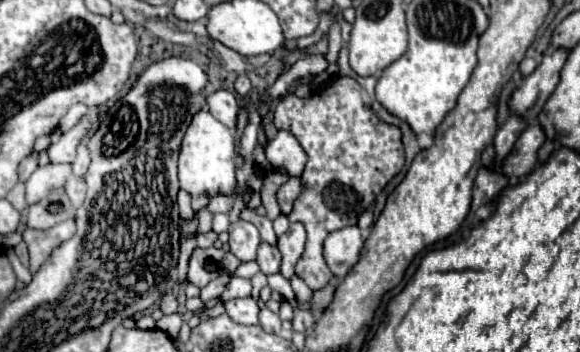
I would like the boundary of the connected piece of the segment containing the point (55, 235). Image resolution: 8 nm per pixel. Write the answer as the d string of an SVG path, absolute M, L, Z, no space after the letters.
M67 219L47 231L25 229L23 241L29 245L29 255L31 255L29 271L35 275L35 271L39 271L39 267L49 259L51 251L59 247L59 243L71 239L71 235L75 235L75 219Z

